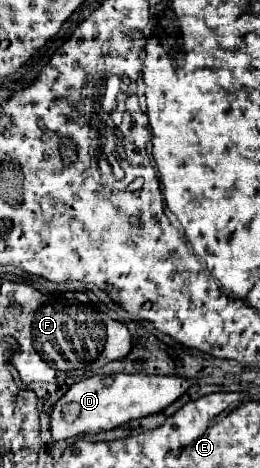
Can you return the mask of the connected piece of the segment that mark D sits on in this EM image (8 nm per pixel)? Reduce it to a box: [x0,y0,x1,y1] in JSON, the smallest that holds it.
[50,373,194,441]

